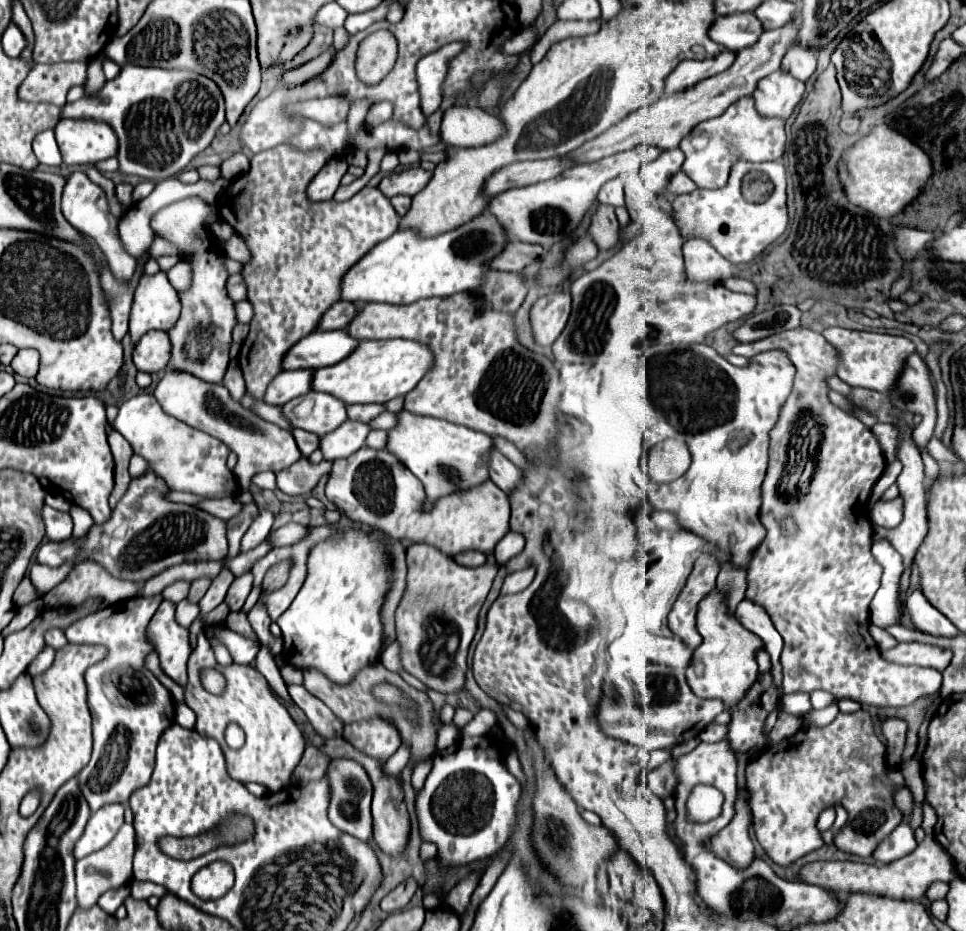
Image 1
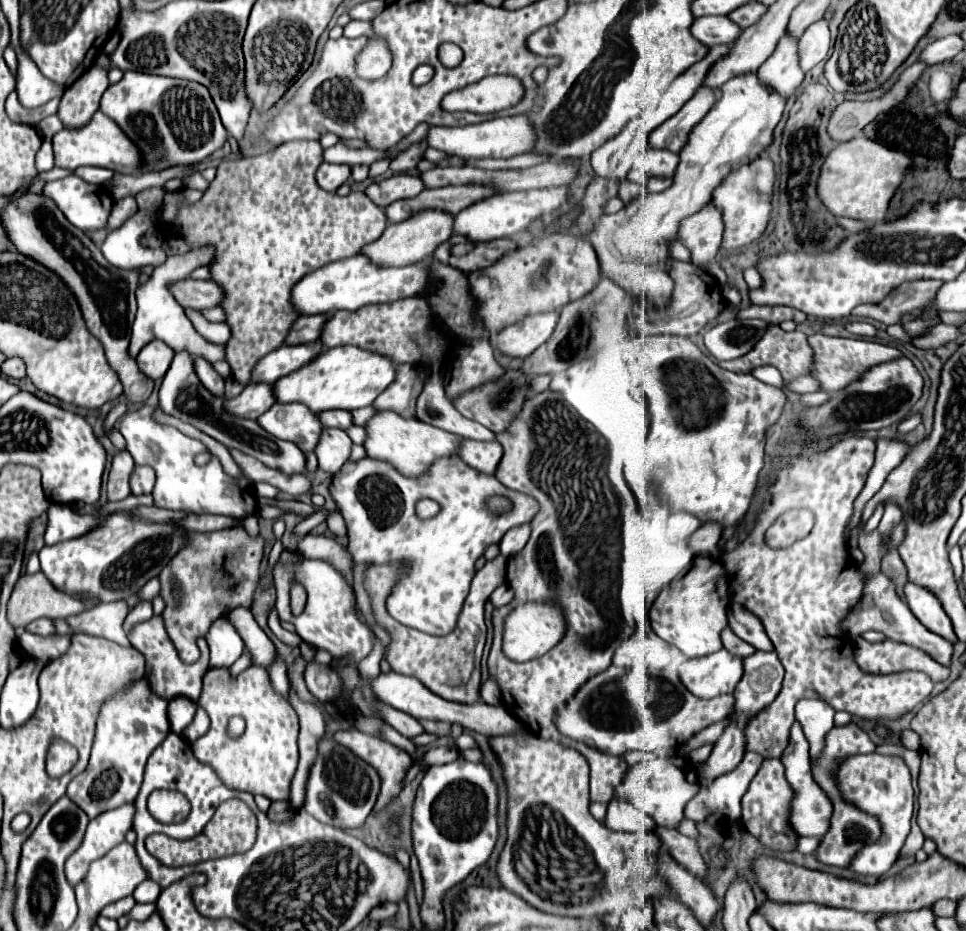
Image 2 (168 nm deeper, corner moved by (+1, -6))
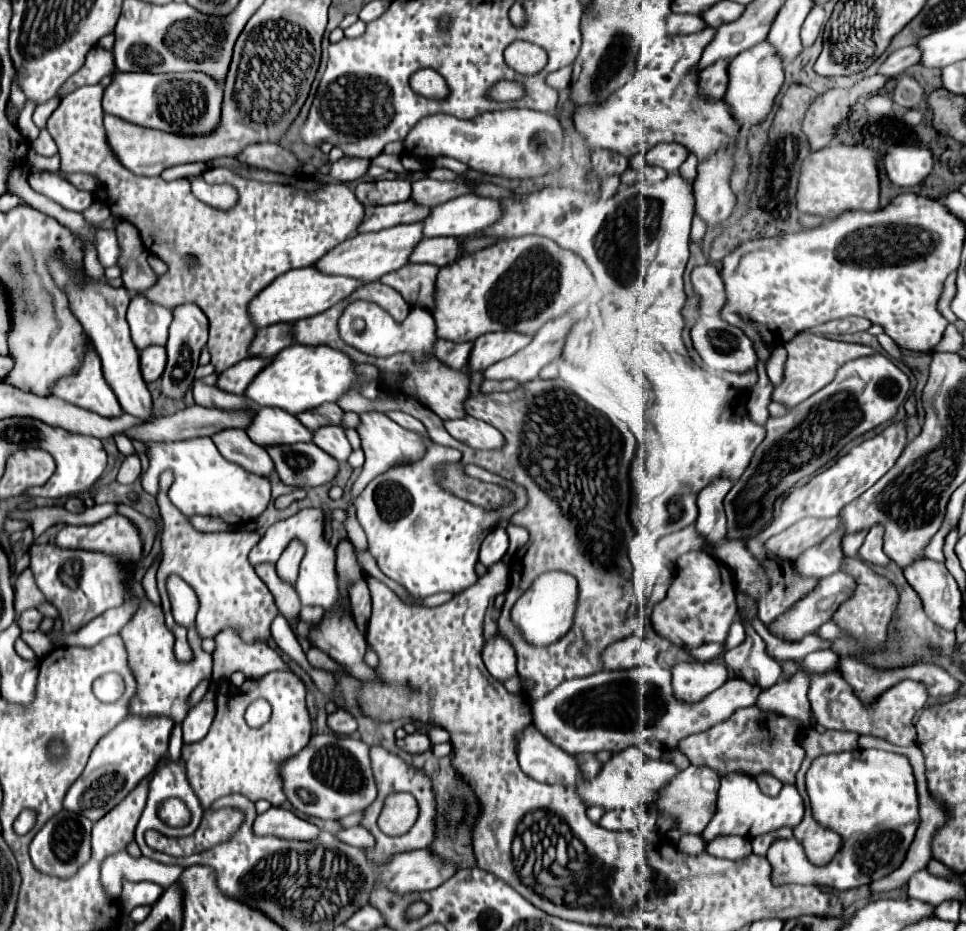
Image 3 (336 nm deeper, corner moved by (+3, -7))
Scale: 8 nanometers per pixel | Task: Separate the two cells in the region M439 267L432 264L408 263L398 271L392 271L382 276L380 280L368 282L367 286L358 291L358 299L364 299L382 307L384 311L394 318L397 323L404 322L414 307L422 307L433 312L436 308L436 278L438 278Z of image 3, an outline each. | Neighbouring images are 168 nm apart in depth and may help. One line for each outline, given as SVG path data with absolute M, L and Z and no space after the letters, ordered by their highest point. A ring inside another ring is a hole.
M408 263L398 271L382 276L379 282L398 291L409 305L433 312L436 308L436 278L439 267Z
M379 280L368 282L368 285L362 287L362 291L358 291L358 295L354 295L354 297L379 305L397 323L404 322L412 309L412 306L405 301L398 291L382 284Z

